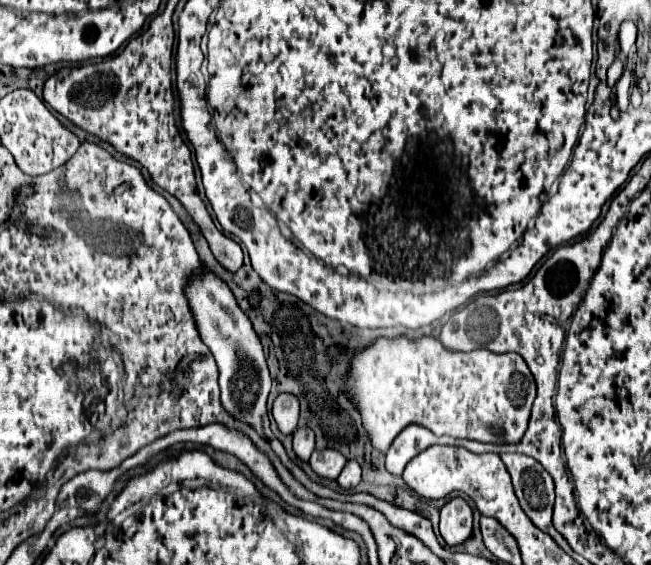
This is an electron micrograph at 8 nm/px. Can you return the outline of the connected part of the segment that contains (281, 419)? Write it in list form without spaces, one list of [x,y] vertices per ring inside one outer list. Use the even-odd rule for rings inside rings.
[[[282,393],[276,397],[274,407],[272,407],[272,415],[276,419],[278,429],[284,435],[294,433],[294,429],[298,425],[298,411],[300,411],[300,405],[298,405],[298,399],[294,399],[294,395]]]

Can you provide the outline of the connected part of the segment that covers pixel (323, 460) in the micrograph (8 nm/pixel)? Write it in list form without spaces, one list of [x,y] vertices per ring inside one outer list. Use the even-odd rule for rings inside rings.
[[[324,449],[324,451],[314,451],[312,457],[310,457],[310,467],[312,471],[318,475],[318,477],[324,477],[324,479],[336,479],[344,465],[346,465],[346,459],[340,451],[334,451],[334,449]]]

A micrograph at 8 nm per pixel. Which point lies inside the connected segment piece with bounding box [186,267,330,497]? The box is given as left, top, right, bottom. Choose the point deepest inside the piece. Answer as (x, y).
(231, 338)

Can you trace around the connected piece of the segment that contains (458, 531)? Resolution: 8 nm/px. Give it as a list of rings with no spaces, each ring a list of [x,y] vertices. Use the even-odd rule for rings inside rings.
[[[462,497],[440,509],[440,535],[450,547],[464,543],[472,535],[472,509]]]

